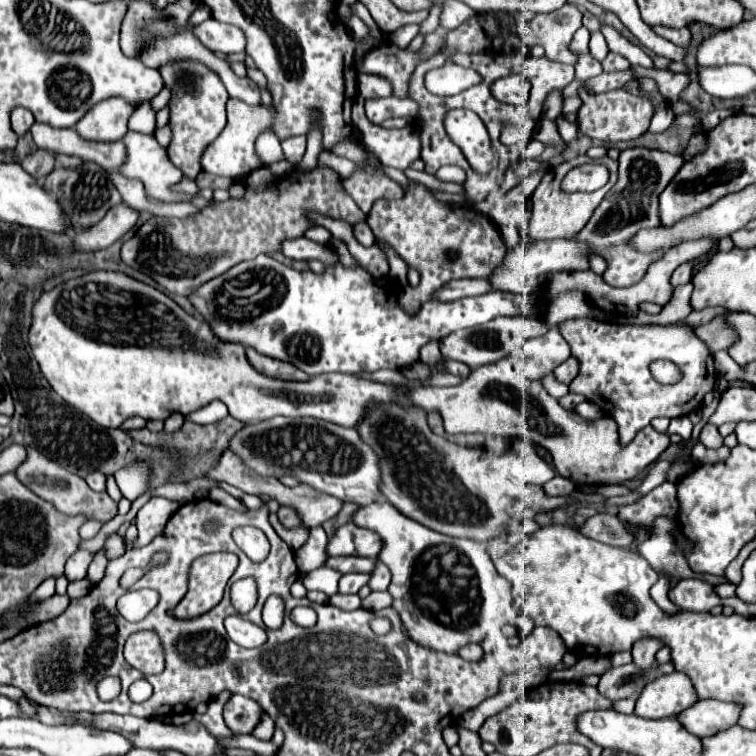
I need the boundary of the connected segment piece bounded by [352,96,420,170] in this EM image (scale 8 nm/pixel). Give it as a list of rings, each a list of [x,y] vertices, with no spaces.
[[[360,96],[352,104],[352,124],[354,130],[358,130],[358,138],[366,142],[366,146],[384,166],[406,170],[412,166],[412,162],[420,160],[420,134],[416,126],[386,130],[372,124],[366,118],[364,102]]]

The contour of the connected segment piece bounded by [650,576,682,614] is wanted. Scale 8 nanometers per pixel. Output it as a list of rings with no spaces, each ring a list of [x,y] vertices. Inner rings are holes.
[[[662,576],[654,586],[652,586],[652,590],[650,590],[650,594],[652,594],[652,598],[658,602],[658,606],[664,610],[664,612],[668,612],[668,614],[676,614],[676,612],[680,612],[682,608],[680,606],[676,606],[674,602],[670,602],[670,598],[668,598],[668,580]]]

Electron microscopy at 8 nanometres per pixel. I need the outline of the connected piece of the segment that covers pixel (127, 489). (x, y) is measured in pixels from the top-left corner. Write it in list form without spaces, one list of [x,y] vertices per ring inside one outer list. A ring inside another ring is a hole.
[[[132,464],[124,470],[118,470],[114,474],[116,484],[122,492],[122,496],[130,502],[134,502],[138,496],[144,494],[148,484],[148,466],[146,464]]]

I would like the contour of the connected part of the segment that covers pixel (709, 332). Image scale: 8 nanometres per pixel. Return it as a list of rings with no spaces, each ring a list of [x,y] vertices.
[[[716,316],[706,326],[698,326],[696,332],[700,334],[700,338],[706,340],[706,344],[712,352],[718,352],[718,350],[728,352],[738,342],[738,332],[734,330],[734,326],[724,316]]]

